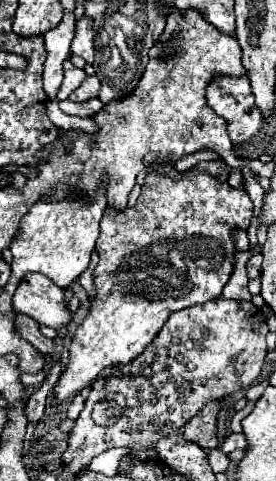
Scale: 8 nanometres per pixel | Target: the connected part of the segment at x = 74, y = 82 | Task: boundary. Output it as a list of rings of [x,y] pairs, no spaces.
[[[72,53],[68,55],[68,59],[63,64],[64,79],[56,96],[59,101],[68,99],[69,95],[81,85],[86,77],[84,70],[75,68],[71,64],[70,57],[72,57]]]

